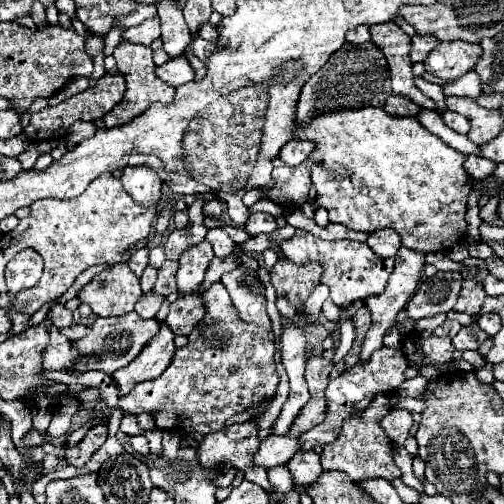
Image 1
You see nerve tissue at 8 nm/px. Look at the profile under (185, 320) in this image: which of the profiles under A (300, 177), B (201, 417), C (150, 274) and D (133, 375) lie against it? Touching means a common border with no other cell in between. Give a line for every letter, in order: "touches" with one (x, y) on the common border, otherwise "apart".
A: apart
B: touches (203, 315)
C: apart
D: touches (168, 328)

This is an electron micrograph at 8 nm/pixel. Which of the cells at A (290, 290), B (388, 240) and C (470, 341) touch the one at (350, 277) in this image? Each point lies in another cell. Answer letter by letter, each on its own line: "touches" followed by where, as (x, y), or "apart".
A: touches (307, 263)
B: touches (376, 253)
C: apart

